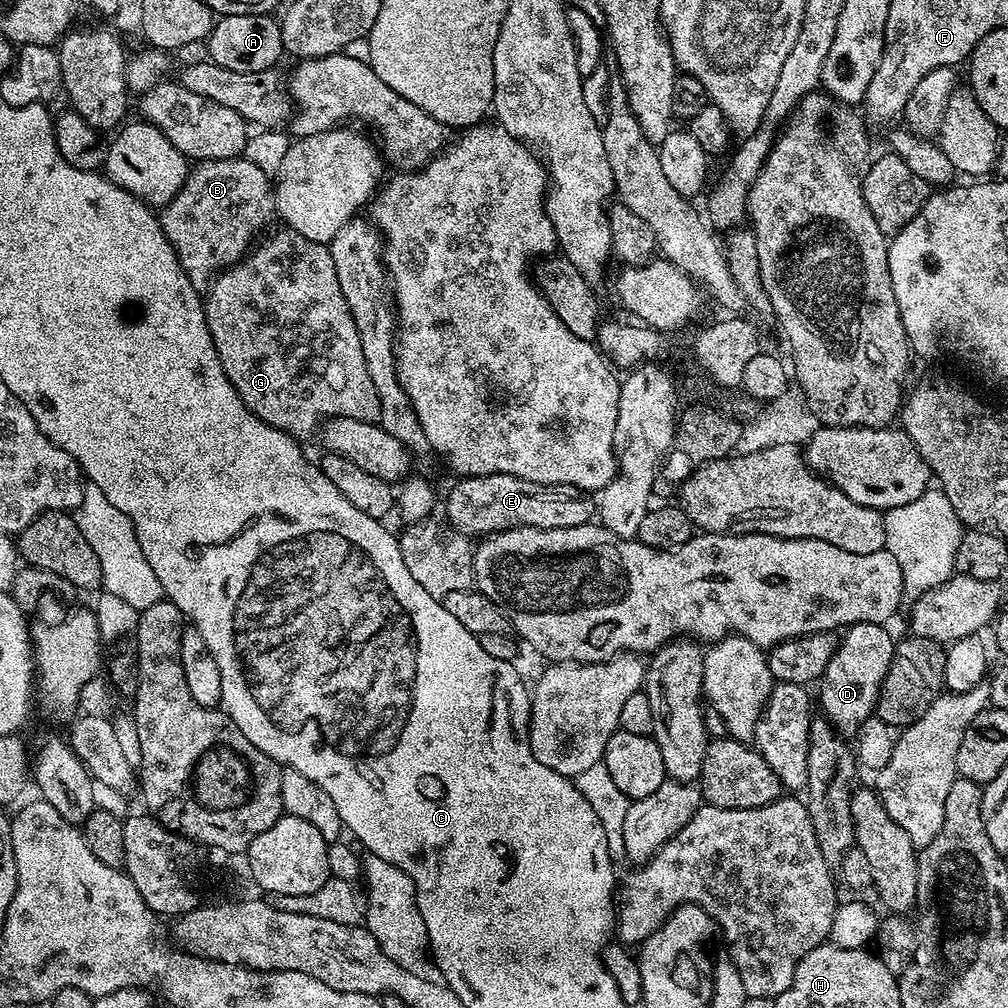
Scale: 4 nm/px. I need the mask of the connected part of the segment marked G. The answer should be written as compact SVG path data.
M283 231L276 232L273 236L265 235L243 260L233 264L231 268L224 269L206 289L206 295L203 297L206 326L210 330L214 350L218 350L222 370L226 370L226 378L230 380L230 386L238 390L238 398L242 398L244 405L258 418L262 418L262 422L280 428L287 436L303 438L311 432L313 435L322 418L329 416L358 418L362 422L375 424L380 418L378 390L374 390L374 382L370 382L370 370L366 370L366 358L362 358L362 344L358 342L358 328L354 326L354 320L346 306L346 298L342 298L342 286L338 286L338 270L334 270L332 249L326 244L310 242L310 238L302 238L302 234L297 232Z

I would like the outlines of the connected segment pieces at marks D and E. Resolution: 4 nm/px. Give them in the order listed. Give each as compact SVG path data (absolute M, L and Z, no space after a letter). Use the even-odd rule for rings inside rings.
M853 624L840 636L834 658L826 666L819 681L818 708L841 734L859 733L874 715L880 697L880 687L890 670L890 662L896 653L897 641L892 640L889 629L883 624Z
M490 474L489 476L466 476L455 481L457 484L448 492L448 497L443 497L442 508L444 504L444 512L447 523L451 524L454 530L458 530L463 536L469 538L483 538L485 536L493 536L496 532L505 532L511 528L569 528L570 526L582 526L589 523L594 516L594 500L589 493L582 488L575 488L569 484L543 484L542 482L526 482L526 478L514 478L510 474Z

